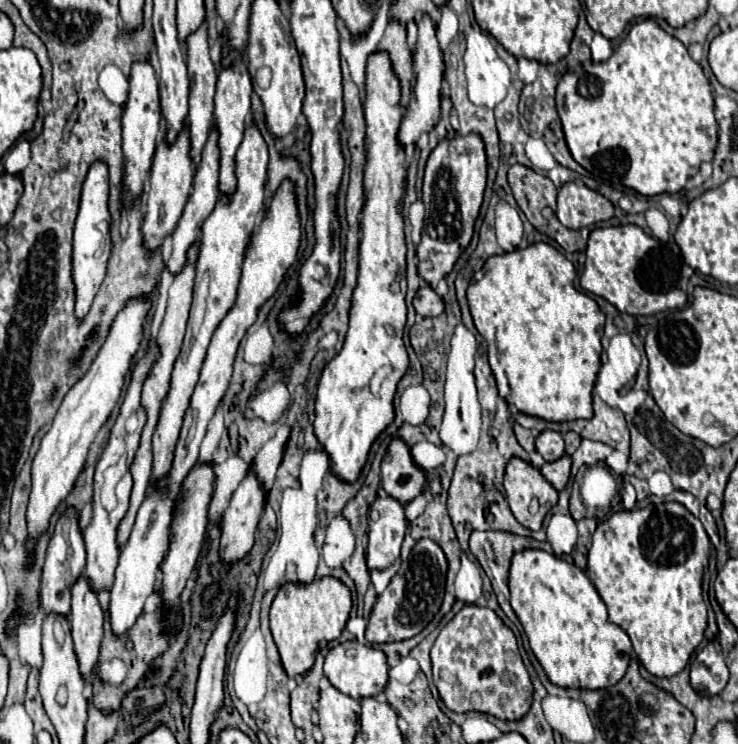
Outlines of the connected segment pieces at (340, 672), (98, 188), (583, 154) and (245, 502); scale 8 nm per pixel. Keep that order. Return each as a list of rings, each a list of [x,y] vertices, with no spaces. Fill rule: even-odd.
[[[357,641],[347,642],[347,646],[335,646],[329,650],[325,658],[325,676],[329,682],[341,690],[343,694],[361,700],[367,696],[377,696],[387,686],[387,656],[381,650],[371,648],[370,644],[360,644]]]
[[[97,160],[91,164],[87,178],[83,182],[81,190],[81,202],[79,202],[79,212],[75,220],[75,230],[73,230],[73,284],[75,284],[75,316],[77,320],[83,320],[91,308],[91,302],[105,278],[107,272],[107,262],[111,256],[111,242],[105,244],[103,252],[101,248],[101,232],[97,230],[97,224],[109,220],[109,170],[103,160]]]
[[[647,18],[647,20],[639,20],[637,24],[633,24],[633,28],[629,30],[629,34],[625,36],[625,40],[617,46],[617,50],[613,52],[613,56],[605,62],[589,62],[585,66],[579,66],[571,72],[567,72],[559,86],[557,86],[557,98],[561,102],[559,106],[559,116],[561,116],[561,124],[563,124],[563,132],[565,132],[565,140],[567,146],[575,158],[575,162],[579,162],[585,170],[589,170],[597,180],[617,186],[623,184],[627,188],[637,190],[643,196],[655,196],[655,194],[677,194],[685,188],[687,180],[697,174],[701,162],[711,162],[713,160],[713,152],[717,146],[717,120],[713,114],[713,94],[711,94],[711,86],[709,80],[705,78],[701,66],[689,56],[687,48],[683,46],[683,42],[679,42],[675,36],[667,34],[655,20]],[[613,66],[617,66],[617,86],[613,88]]]
[[[253,468],[247,472],[247,476],[241,480],[241,484],[237,486],[237,490],[231,496],[231,502],[223,514],[223,528],[221,528],[221,558],[225,562],[235,562],[239,558],[243,558],[255,540],[255,530],[259,524],[259,518],[263,514],[263,506],[265,506],[265,490],[257,478],[257,474],[253,472]]]

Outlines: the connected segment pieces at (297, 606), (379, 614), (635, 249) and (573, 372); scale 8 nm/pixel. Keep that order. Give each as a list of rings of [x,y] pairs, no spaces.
[[[335,578],[313,580],[311,584],[283,584],[271,606],[271,632],[281,654],[283,670],[289,678],[305,676],[313,664],[323,642],[337,640],[345,628],[351,612],[351,592]]]
[[[429,538],[417,540],[409,558],[401,562],[401,568],[393,576],[391,584],[385,588],[383,594],[377,596],[371,618],[367,622],[365,638],[371,644],[385,644],[385,642],[407,640],[419,634],[441,608],[445,592],[445,570],[447,570],[447,558],[443,550]]]
[[[635,224],[595,228],[587,242],[587,260],[581,273],[581,288],[603,296],[619,312],[633,316],[649,316],[687,304],[687,284],[693,274],[675,244],[651,238]]]
[[[545,242],[517,248],[501,256],[491,256],[479,272],[475,272],[467,300],[477,332],[487,342],[489,364],[497,380],[499,396],[513,404],[519,412],[553,422],[567,422],[577,418],[591,418],[591,392],[601,366],[601,334],[605,314],[597,302],[573,286],[573,264],[553,246]]]

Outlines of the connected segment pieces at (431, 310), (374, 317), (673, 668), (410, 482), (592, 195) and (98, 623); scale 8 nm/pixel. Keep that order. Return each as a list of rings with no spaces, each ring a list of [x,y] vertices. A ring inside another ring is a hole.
[[[423,286],[423,288],[419,288],[419,292],[413,300],[413,308],[423,318],[439,316],[443,312],[443,300],[441,300],[441,296],[437,296],[433,292],[431,286]]]
[[[385,52],[373,54],[367,60],[365,80],[365,120],[367,120],[367,166],[365,166],[365,218],[363,242],[359,246],[359,282],[353,292],[353,308],[349,318],[349,332],[341,352],[325,366],[315,402],[315,436],[327,452],[331,472],[353,484],[369,456],[375,438],[393,422],[393,394],[397,382],[403,378],[409,360],[403,346],[405,328],[405,236],[403,216],[397,210],[405,190],[405,150],[397,142],[397,130],[403,110],[399,106],[399,82],[391,70]],[[391,366],[395,372],[385,380],[387,390],[381,398],[369,392],[369,380],[377,368]]]
[[[679,502],[615,512],[592,535],[586,574],[603,598],[609,620],[623,628],[641,664],[659,678],[679,674],[707,628],[701,578],[708,564],[709,536]]]
[[[395,438],[381,462],[381,486],[397,502],[407,504],[413,496],[419,496],[425,486],[423,470],[413,462],[409,446]]]
[[[565,182],[557,194],[557,218],[563,226],[579,230],[595,222],[609,220],[613,204],[597,190],[587,188],[583,182]]]
[[[81,576],[73,586],[69,624],[71,624],[75,654],[79,660],[79,670],[83,674],[83,680],[89,680],[93,676],[99,660],[103,618],[105,616],[99,606],[97,594],[89,588],[87,578]]]

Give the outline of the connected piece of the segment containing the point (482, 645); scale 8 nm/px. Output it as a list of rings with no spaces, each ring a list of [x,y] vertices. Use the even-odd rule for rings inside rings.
[[[463,606],[439,632],[433,648],[433,682],[441,700],[453,712],[483,712],[499,720],[521,720],[533,702],[533,684],[521,660],[515,634],[491,610]]]

